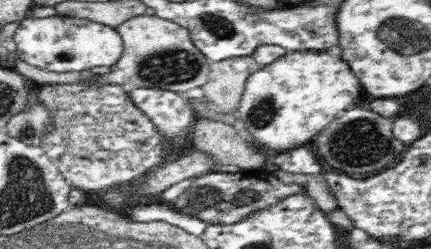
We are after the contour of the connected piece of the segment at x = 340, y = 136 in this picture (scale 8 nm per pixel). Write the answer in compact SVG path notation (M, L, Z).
M355 105L343 111L327 124L314 139L316 150L322 160L332 166L336 172L350 176L368 176L380 172L394 165L409 146L394 138L392 128L395 118L377 115L372 109Z

